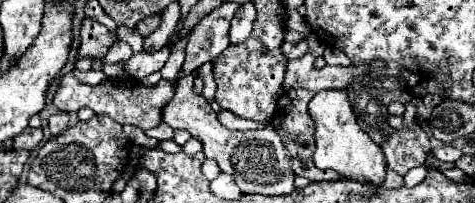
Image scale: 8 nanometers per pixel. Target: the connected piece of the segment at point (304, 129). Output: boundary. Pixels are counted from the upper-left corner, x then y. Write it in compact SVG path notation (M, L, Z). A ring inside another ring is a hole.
M289 91L289 93L283 93L277 101L277 111L271 119L271 125L273 129L281 135L281 141L285 143L285 147L289 149L291 153L291 161L293 161L293 171L295 175L301 175L301 177L307 177L309 181L327 181L327 179L343 179L341 175L337 175L335 171L323 171L323 169L317 169L315 163L313 163L313 121L307 113L307 103L311 101L313 93L311 91Z

